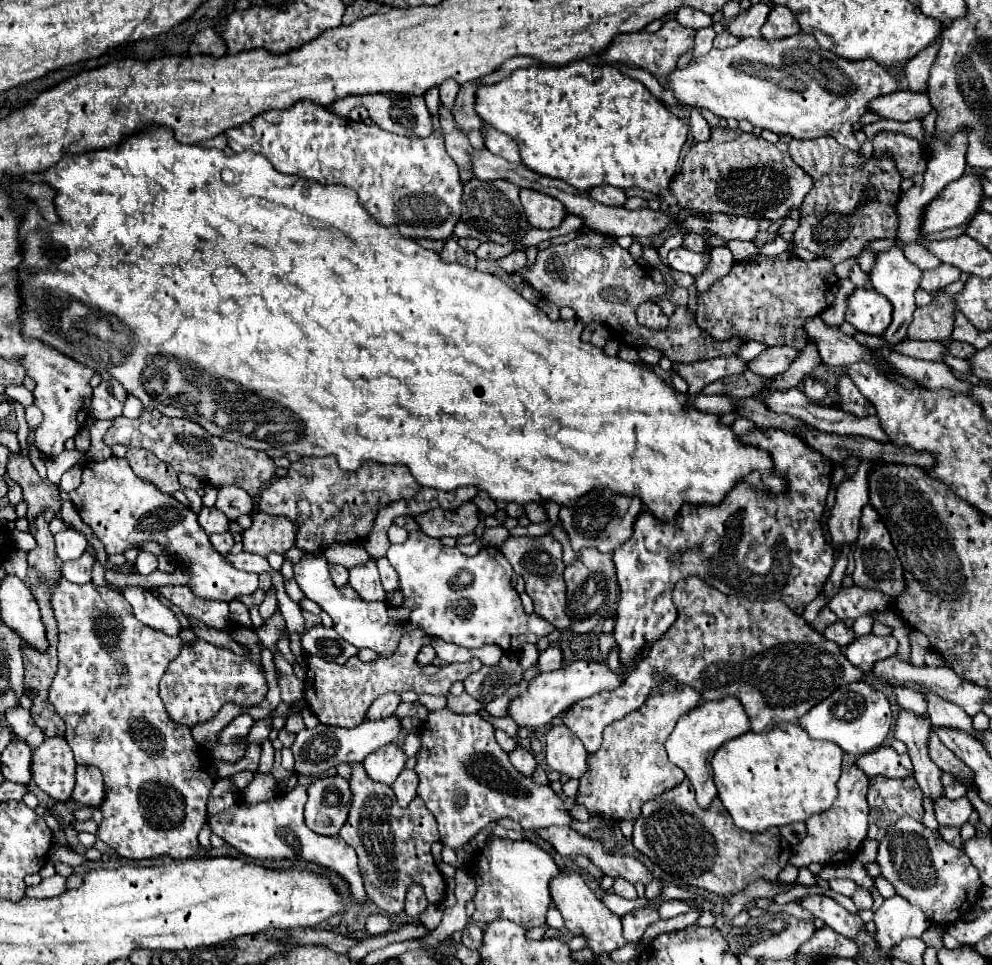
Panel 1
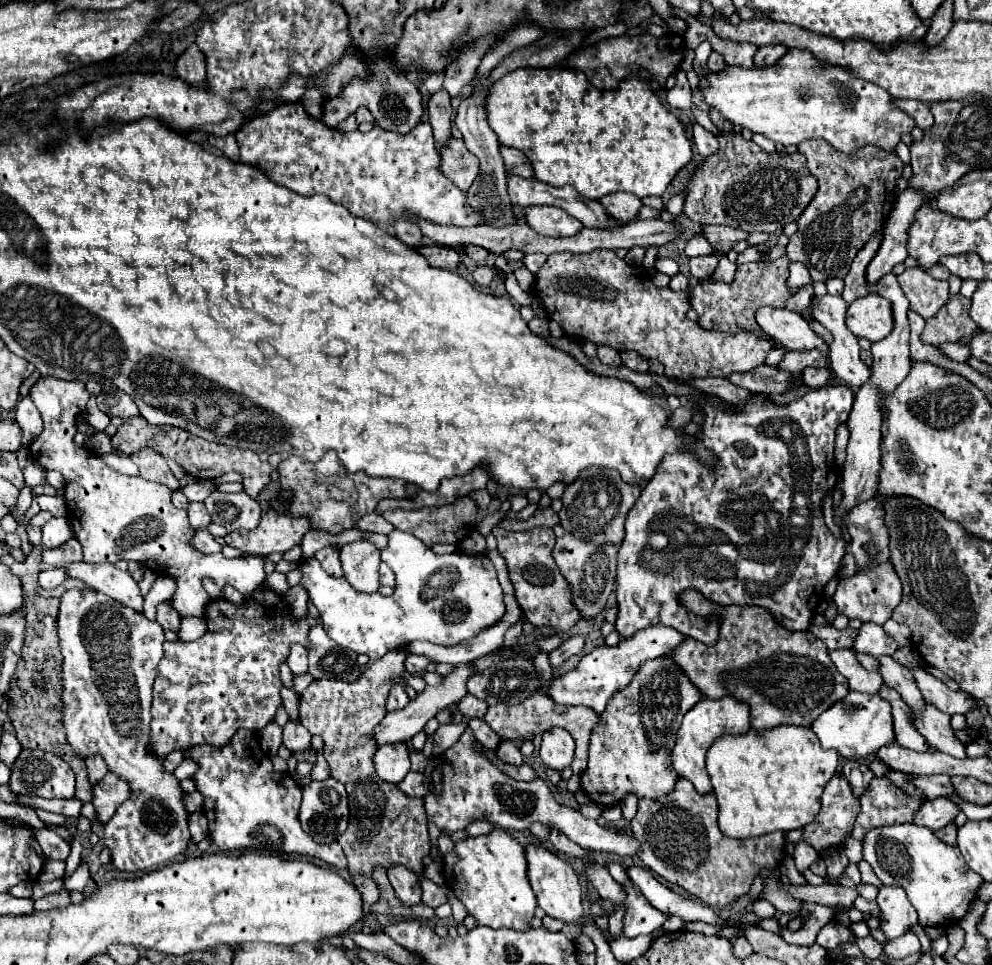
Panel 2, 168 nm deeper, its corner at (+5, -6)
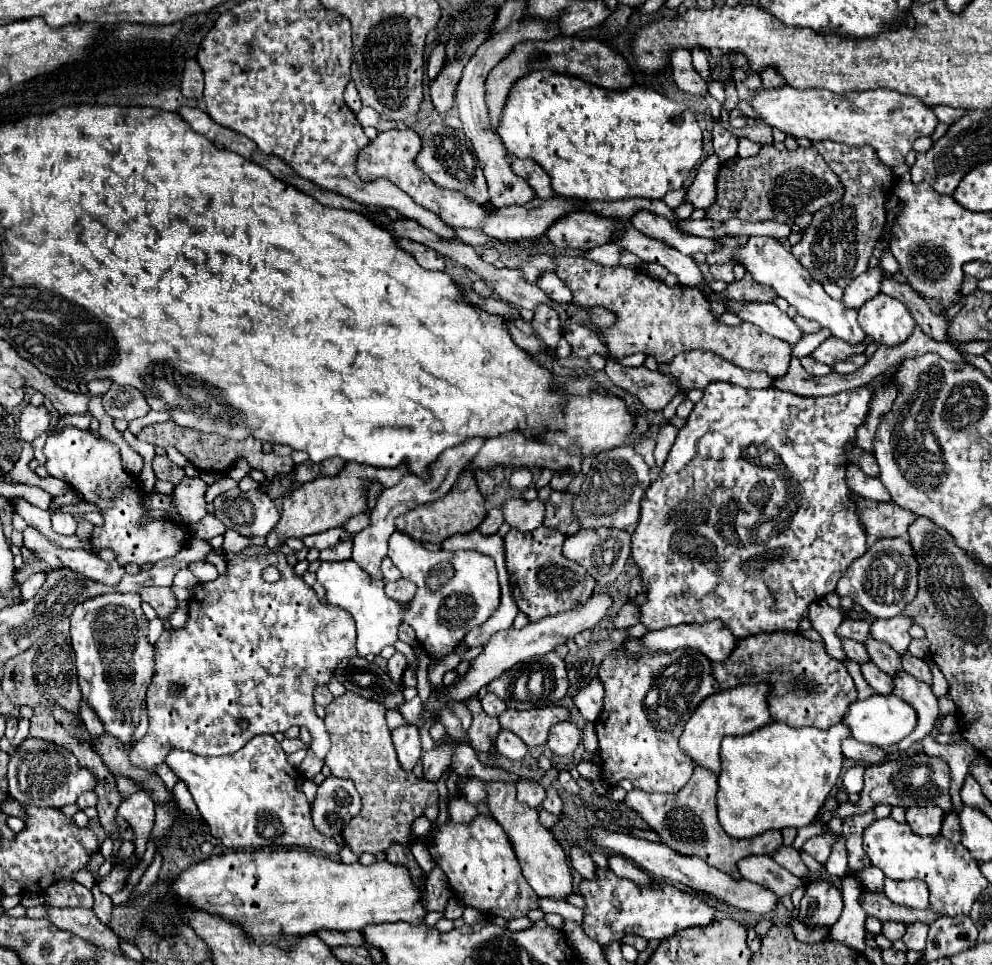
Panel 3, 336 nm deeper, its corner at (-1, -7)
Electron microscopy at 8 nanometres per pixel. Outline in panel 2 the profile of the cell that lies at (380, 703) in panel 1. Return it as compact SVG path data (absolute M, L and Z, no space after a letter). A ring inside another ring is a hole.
M397 683L397 685L393 685L393 687L391 687L391 691L389 691L387 711L401 709L401 707L405 707L405 705L407 705L407 701L409 701L409 697L407 697L407 693L405 693L403 685L401 685L401 683Z

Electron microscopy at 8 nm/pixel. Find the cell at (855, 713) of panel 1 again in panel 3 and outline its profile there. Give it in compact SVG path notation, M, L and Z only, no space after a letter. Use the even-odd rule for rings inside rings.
M873 694L865 700L855 700L849 706L849 710L841 722L851 730L851 738L855 738L857 742L887 748L887 746L899 744L915 728L917 716L915 716L913 708L909 708L909 704L903 704L903 700L899 700L897 696Z

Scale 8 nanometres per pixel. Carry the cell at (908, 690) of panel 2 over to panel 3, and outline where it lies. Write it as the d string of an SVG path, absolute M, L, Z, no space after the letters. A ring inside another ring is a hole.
M867 640L865 646L869 648L869 656L871 656L873 664L877 664L891 678L895 678L899 674L899 670L903 670L901 656L897 656L897 652L893 652L893 648L889 648L889 644L881 644L879 640Z

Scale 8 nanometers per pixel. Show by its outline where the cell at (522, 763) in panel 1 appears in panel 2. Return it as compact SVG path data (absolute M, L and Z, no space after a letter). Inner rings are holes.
M503 739L503 741L499 743L499 747L497 747L495 753L497 753L497 757L499 757L501 761L505 761L505 763L509 763L509 765L523 765L523 755L521 755L519 747L517 747L513 741Z

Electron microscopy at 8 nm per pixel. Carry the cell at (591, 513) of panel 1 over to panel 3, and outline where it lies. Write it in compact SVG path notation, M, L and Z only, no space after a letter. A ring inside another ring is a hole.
M629 444L615 448L611 452L603 452L595 456L589 474L585 476L581 492L573 502L573 514L583 530L593 530L593 528L627 530L629 526L633 528L637 524L641 508L639 502L645 496L649 484L651 484L649 466L639 454L635 454L635 450Z

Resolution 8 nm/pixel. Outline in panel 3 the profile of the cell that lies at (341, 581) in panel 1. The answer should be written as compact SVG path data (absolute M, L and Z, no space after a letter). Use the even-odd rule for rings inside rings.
M351 540L347 542L341 542L333 548L327 548L327 550L321 550L321 562L343 562L343 560L349 560L351 558Z

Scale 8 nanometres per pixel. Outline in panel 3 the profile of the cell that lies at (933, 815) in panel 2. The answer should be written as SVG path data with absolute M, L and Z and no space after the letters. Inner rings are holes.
M913 806L913 808L907 808L907 824L919 836L941 834L943 818L945 818L945 810L941 810L937 806L929 806L929 808Z

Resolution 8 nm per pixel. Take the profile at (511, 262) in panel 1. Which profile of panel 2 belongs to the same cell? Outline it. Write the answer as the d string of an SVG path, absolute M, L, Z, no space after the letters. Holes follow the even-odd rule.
M477 267L477 269L473 271L473 281L475 281L475 285L479 285L479 287L489 287L489 283L493 281L493 277L499 277L497 269Z

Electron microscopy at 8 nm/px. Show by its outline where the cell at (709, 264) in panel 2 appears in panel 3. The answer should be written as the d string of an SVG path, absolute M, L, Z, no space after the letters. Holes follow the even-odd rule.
M713 264L713 266L709 266L709 272L713 274L715 280L723 280L723 282L727 282L727 284L735 280L735 278L733 278L733 266L731 266L731 264L721 264L721 266Z

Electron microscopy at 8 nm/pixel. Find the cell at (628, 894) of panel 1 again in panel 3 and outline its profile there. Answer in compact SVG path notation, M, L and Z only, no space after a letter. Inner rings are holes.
M571 848L571 866L585 878L585 880L595 880L597 878L597 864L593 862L591 854L581 850L581 848Z

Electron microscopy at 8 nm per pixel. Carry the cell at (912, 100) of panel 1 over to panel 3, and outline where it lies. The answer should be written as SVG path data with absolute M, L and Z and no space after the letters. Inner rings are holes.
M933 106L933 114L937 116L939 122L953 124L965 114L965 110L957 110L957 108L949 108L949 106Z

